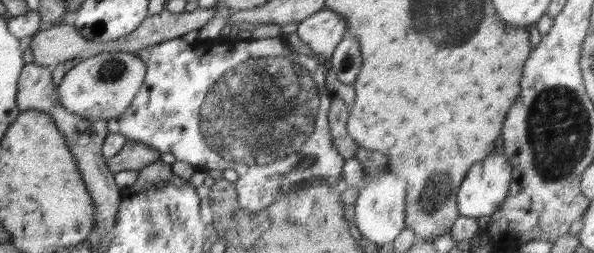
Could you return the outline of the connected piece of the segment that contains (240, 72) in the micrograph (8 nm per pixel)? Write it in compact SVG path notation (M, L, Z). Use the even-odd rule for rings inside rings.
M181 37L158 42L154 45L134 52L146 66L146 75L143 84L140 86L139 92L135 99L131 101L129 108L118 117L111 118L107 121L108 132L111 134L119 133L125 136L127 140L142 142L147 146L157 149L160 153L171 152L175 156L177 162L188 162L196 170L225 170L231 168L238 174L239 180L236 181L236 193L238 194L238 203L241 208L257 212L269 204L273 204L277 198L281 198L283 194L289 194L300 189L305 182L311 179L317 179L326 185L341 188L343 186L342 168L346 161L333 144L330 135L330 124L328 123L328 110L330 109L330 99L332 97L329 90L325 87L326 68L325 65L316 59L314 55L305 55L295 53L288 49L281 41L280 37L248 39L243 37L240 39L223 38L209 41L196 41L193 44L185 42ZM245 178L245 192L241 192L241 182ZM273 186L277 186L277 194L267 194L273 190Z

